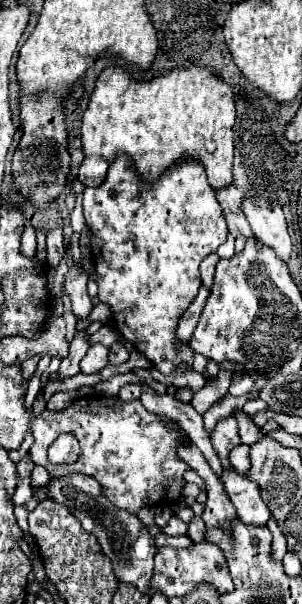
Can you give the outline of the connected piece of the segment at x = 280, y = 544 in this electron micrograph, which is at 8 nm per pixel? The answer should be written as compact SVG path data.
M268 520L268 530L272 532L272 560L274 562L282 562L284 554L286 554L286 538L284 534L278 530L278 526L274 524L274 520Z

